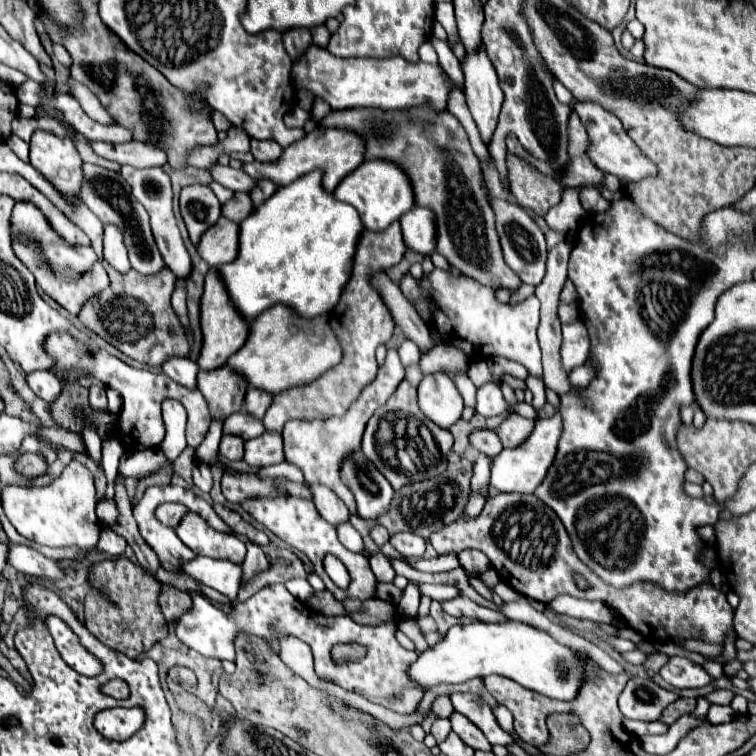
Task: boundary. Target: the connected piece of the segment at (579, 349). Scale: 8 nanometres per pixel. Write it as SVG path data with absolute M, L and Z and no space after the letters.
M572 321L568 325L562 325L562 337L564 337L562 347L560 347L562 367L570 372L574 367L578 367L586 361L590 349L590 339L582 321Z

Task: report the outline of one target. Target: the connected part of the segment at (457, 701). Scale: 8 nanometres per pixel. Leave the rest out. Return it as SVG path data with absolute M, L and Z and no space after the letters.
M454 693L452 697L452 705L456 711L460 711L462 715L466 715L468 719L472 719L472 723L476 723L476 727L480 727L480 731L486 735L486 739L492 745L508 745L512 743L512 737L498 725L492 707L484 701L478 699L478 695L474 693Z

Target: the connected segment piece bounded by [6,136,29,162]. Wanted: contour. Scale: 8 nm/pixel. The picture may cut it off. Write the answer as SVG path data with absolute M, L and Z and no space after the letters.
M10 137L10 141L6 141L10 147L12 147L12 151L16 151L16 155L22 159L22 161L29 162L29 144L26 141L15 140L20 139L19 137Z

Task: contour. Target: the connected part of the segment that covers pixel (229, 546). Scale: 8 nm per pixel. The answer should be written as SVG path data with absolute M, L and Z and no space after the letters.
M188 513L176 527L176 535L196 553L212 559L226 559L242 565L246 557L246 545L238 535L220 533L208 527L196 513Z

